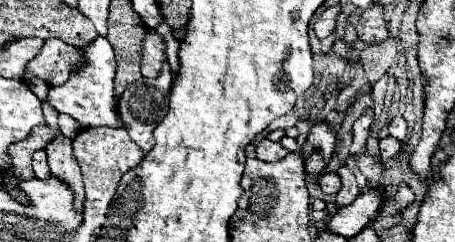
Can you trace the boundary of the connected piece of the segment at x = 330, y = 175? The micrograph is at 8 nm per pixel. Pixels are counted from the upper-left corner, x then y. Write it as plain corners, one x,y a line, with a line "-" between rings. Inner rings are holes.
326,172
326,174
320,176
318,186
322,188
324,194
336,194
338,188
340,188
340,178
338,178
338,174
334,174
334,172

